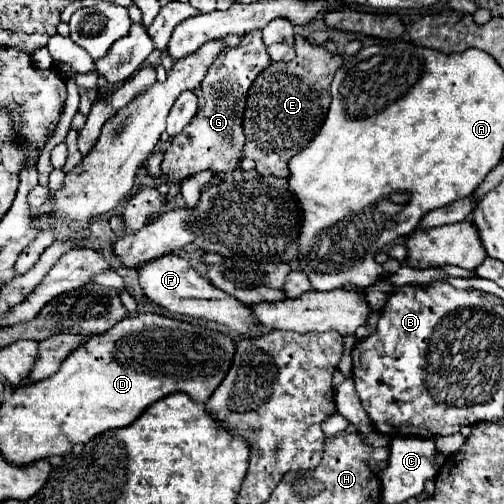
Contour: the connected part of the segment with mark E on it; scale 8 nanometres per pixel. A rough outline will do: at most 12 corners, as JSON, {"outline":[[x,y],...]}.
{"outline":[[296,36],[256,78],[244,156],[288,178],[320,130],[342,56]]}

